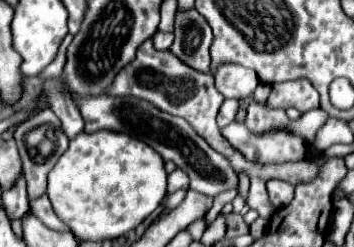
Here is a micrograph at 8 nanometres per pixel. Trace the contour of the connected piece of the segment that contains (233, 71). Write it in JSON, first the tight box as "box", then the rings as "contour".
{"box":[215,63,259,99],"contour":[[[223,63],[215,71],[215,87],[225,99],[245,99],[259,85],[257,73],[237,63]]]}

